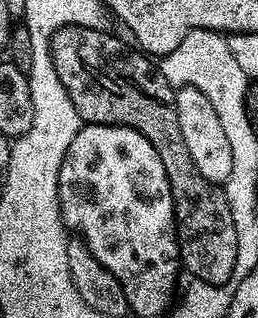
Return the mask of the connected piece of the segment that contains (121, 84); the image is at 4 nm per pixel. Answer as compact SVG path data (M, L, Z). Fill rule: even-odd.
M64 27L56 33L52 39L52 60L54 61L54 69L58 73L58 81L62 81L62 85L66 85L66 93L70 93L70 101L74 101L74 109L78 109L78 117L80 118L81 124L97 123L98 125L129 127L138 133L142 133L146 137L146 141L150 141L150 145L154 145L154 149L158 149L158 157L162 157L162 166L166 169L166 177L170 181L170 193L174 197L176 240L180 242L180 262L183 270L187 274L189 271L192 274L191 278L201 283L209 283L210 285L231 283L232 274L234 273L234 257L238 257L238 233L234 233L234 217L230 217L230 205L224 196L223 186L206 181L206 177L202 177L202 173L198 173L198 169L190 157L190 149L186 149L186 140L182 137L182 129L178 125L176 91L166 81L166 77L162 77L159 66L149 56L141 53L139 50L133 49L131 46L128 48L118 36L107 35L106 32L107 30L98 27Z

